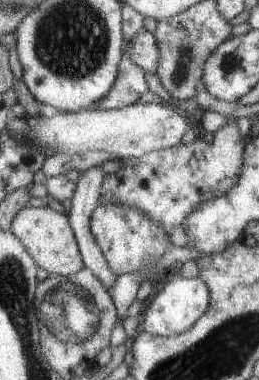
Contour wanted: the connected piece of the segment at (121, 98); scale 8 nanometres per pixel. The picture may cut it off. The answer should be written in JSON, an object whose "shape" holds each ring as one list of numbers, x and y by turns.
{"shape":[[126,49,123,50,124,55,120,61,118,79,114,83,114,87,110,89,110,93,94,105,94,110,115,110,136,104,140,95,144,95,148,91,148,83,144,77,145,69,136,65,132,61,132,57,126,53]]}

